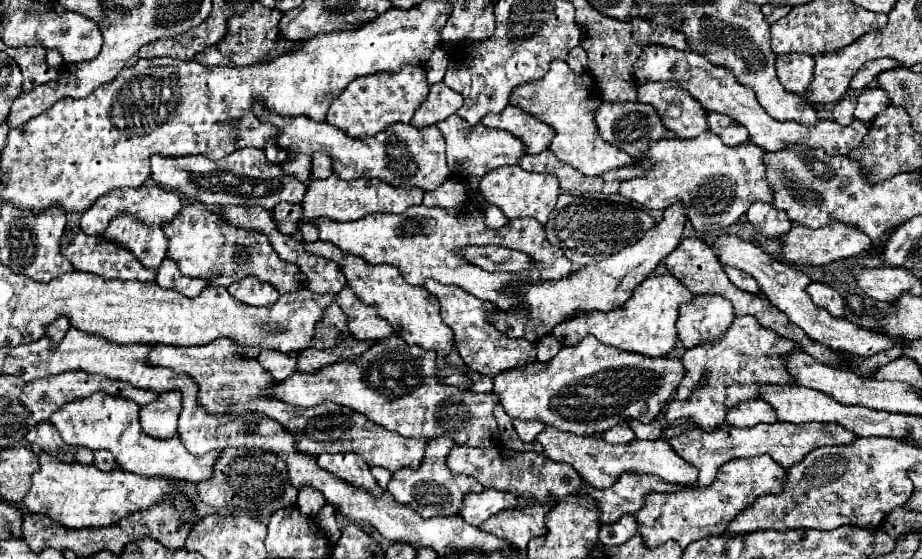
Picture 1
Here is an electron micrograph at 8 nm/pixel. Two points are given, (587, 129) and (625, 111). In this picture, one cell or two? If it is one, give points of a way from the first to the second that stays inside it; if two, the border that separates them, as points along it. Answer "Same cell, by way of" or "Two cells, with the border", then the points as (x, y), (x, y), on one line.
Two cells, with the border (604, 101), (597, 108), (597, 112), (595, 112), (595, 122), (601, 136), (609, 144), (617, 146)

